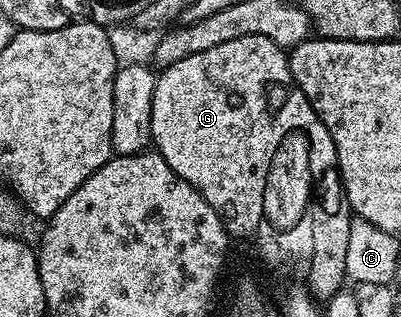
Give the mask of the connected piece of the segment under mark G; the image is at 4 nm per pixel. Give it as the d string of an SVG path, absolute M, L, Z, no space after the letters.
M244 35L240 39L228 39L228 43L220 43L216 47L208 47L208 51L200 51L196 55L188 55L176 63L165 66L157 74L152 95L152 115L150 116L150 136L153 148L168 163L168 167L179 171L185 165L194 165L189 176L192 181L202 181L202 185L210 185L210 193L214 193L214 185L222 185L222 179L236 172L234 165L246 166L248 163L272 163L278 153L290 141L300 139L305 154L304 159L322 173L317 185L318 201L326 201L330 197L330 205L322 205L314 217L322 217L326 225L322 225L322 241L318 241L318 257L314 257L314 282L309 291L315 298L329 299L343 288L342 280L347 280L345 259L347 258L349 227L352 210L346 201L342 188L342 178L338 176L338 154L336 145L332 143L330 129L316 115L308 99L294 82L291 62L287 54L272 39L264 35Z

